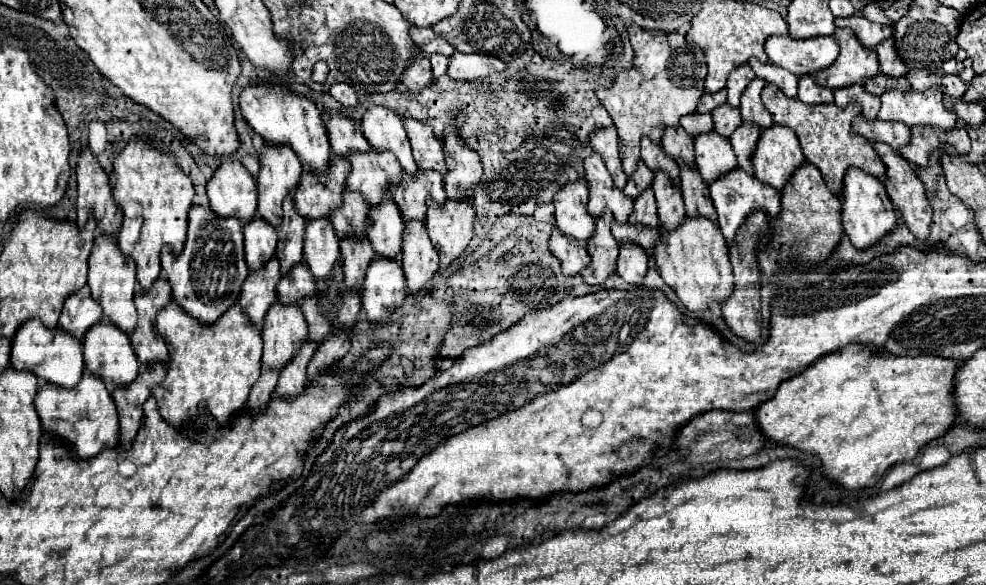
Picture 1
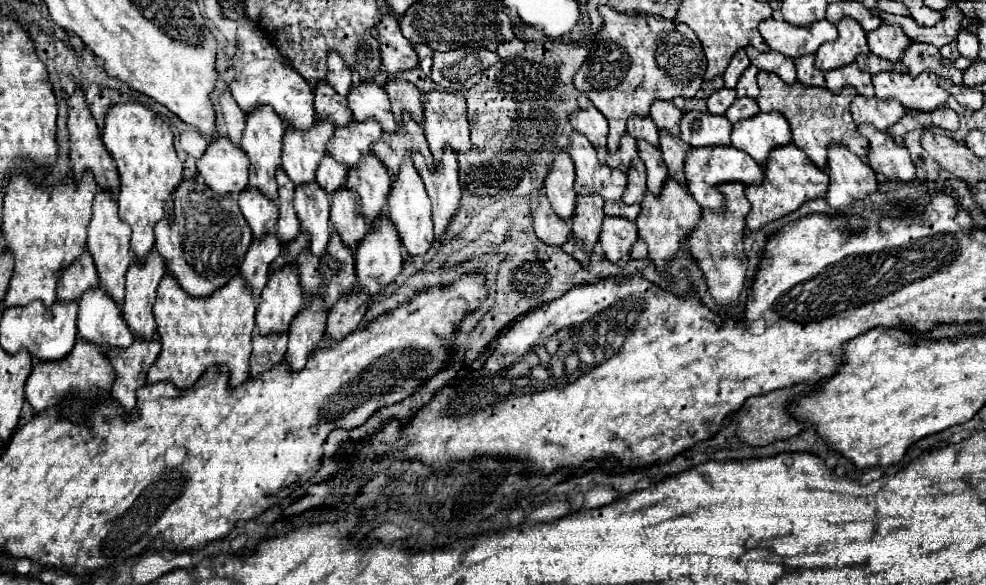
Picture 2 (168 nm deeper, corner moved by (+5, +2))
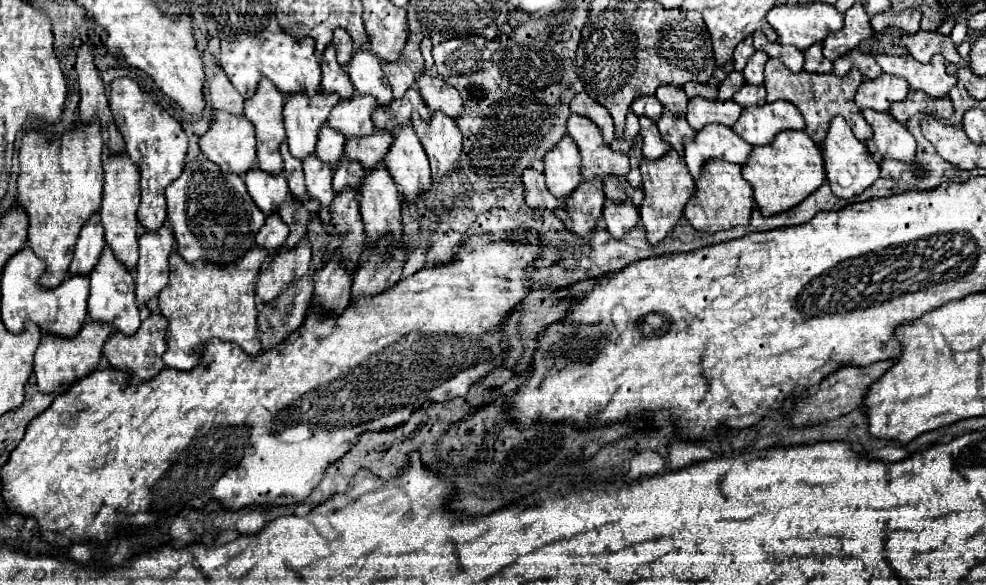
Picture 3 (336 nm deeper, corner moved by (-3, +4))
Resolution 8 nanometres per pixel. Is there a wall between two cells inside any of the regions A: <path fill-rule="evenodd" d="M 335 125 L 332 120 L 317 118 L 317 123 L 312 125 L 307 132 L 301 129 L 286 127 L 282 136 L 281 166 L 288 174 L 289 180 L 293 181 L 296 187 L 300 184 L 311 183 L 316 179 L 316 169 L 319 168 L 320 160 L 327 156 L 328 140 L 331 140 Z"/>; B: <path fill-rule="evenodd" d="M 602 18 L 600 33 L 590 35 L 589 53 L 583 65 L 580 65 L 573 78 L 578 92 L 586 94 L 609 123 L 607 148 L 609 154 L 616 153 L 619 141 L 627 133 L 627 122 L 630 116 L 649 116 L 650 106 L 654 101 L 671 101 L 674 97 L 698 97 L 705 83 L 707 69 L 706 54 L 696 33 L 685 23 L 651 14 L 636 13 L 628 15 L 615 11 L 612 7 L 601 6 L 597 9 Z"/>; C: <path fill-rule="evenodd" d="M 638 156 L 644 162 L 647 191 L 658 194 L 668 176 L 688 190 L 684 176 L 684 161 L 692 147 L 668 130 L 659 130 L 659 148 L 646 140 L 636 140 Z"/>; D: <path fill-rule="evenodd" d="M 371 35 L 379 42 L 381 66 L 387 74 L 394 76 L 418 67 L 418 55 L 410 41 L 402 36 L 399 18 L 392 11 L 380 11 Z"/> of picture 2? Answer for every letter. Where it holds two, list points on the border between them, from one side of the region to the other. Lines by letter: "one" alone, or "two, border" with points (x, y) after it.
A: one
B: one
C: two, border (659, 148), (663, 162), (668, 175)
D: one

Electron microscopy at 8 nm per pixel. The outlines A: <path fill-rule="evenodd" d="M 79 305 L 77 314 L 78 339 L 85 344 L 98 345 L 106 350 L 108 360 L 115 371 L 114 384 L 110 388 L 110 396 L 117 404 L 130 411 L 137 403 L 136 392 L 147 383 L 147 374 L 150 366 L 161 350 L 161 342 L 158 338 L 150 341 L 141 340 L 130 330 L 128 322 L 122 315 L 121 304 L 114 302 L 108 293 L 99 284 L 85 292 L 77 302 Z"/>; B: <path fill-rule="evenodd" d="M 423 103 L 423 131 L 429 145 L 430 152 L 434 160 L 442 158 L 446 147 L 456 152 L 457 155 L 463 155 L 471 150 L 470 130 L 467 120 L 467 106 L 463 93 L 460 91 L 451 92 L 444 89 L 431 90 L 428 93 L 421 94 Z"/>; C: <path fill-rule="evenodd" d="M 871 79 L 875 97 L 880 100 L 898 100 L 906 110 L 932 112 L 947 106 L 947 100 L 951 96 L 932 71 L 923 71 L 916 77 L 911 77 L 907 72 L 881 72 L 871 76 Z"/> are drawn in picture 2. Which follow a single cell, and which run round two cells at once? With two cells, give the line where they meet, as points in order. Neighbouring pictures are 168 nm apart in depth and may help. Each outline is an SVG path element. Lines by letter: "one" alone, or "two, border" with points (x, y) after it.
A: two, border (137, 338), (126, 347), (109, 347), (105, 349)
B: one
C: one

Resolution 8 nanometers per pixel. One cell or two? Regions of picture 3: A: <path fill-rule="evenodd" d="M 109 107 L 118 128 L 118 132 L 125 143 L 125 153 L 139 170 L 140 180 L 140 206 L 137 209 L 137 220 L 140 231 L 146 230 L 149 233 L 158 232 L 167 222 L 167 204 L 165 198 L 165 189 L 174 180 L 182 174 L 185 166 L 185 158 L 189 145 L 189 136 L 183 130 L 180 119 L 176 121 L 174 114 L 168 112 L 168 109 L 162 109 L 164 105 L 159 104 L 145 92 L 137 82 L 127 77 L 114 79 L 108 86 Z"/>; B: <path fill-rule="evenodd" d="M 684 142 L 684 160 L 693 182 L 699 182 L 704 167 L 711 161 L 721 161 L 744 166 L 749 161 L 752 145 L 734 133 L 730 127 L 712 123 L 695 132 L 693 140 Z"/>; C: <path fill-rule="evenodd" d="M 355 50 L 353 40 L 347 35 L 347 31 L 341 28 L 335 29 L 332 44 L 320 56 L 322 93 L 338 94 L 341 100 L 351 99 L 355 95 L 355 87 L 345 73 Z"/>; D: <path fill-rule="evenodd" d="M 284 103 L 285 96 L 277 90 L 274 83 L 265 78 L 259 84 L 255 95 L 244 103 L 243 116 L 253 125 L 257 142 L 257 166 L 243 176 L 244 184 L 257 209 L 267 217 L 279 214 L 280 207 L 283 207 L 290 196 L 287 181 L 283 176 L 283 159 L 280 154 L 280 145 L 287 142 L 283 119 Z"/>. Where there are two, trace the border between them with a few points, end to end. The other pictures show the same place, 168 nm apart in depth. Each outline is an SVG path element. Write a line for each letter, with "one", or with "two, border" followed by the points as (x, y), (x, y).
A: one
B: one
C: two, border (331, 44), (335, 50), (337, 62), (344, 70)
D: two, border (258, 165), (261, 170), (270, 174), (282, 174)

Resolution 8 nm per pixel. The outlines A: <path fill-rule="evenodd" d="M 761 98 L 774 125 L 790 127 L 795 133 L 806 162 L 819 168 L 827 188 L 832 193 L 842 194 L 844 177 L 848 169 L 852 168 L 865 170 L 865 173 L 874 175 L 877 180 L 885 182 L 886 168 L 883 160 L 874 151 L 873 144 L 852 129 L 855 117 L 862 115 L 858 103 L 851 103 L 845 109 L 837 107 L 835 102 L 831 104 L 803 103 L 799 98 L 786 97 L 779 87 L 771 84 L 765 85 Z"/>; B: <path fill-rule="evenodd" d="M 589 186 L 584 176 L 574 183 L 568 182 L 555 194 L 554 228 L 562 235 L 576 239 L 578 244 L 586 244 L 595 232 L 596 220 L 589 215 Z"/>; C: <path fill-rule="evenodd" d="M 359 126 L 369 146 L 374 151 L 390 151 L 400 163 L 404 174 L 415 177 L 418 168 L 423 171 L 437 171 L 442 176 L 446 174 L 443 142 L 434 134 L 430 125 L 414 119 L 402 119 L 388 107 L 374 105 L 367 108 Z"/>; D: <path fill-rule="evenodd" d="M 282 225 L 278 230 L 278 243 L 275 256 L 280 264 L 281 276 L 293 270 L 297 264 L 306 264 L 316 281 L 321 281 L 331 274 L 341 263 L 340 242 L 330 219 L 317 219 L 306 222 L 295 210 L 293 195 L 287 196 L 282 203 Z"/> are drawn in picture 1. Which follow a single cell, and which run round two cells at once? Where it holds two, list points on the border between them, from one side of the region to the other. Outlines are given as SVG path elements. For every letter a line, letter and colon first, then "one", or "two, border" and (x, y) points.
A: one
B: one
C: two, border (403, 119), (404, 131), (408, 136), (411, 153), (418, 167)
D: two, border (306, 222), (302, 244), (303, 262)

